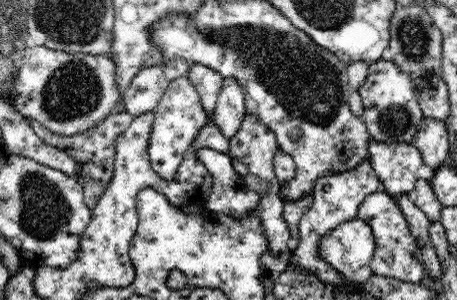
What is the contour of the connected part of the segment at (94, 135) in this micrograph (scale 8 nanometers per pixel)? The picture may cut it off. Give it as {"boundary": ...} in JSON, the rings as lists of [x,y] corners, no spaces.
{"boundary":[[[125,111],[112,113],[106,117],[104,121],[101,121],[89,130],[86,130],[83,134],[71,136],[52,134],[50,130],[44,128],[44,126],[42,126],[40,122],[36,122],[36,120],[32,120],[30,124],[38,137],[41,137],[46,143],[56,146],[58,149],[65,151],[67,155],[70,155],[70,158],[77,162],[81,175],[100,180],[100,182],[104,182],[104,187],[107,188],[114,173],[116,138],[128,129],[128,126],[132,123],[134,118],[133,115],[130,115]]]}

